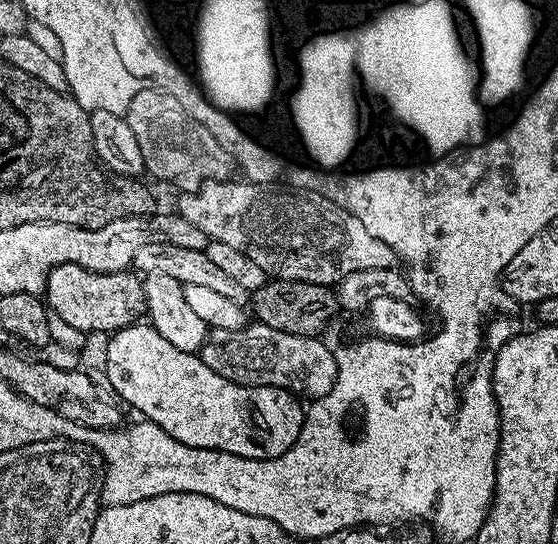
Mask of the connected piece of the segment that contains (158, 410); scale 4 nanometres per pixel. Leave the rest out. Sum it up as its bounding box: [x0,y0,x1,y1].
[105,321,304,459]

